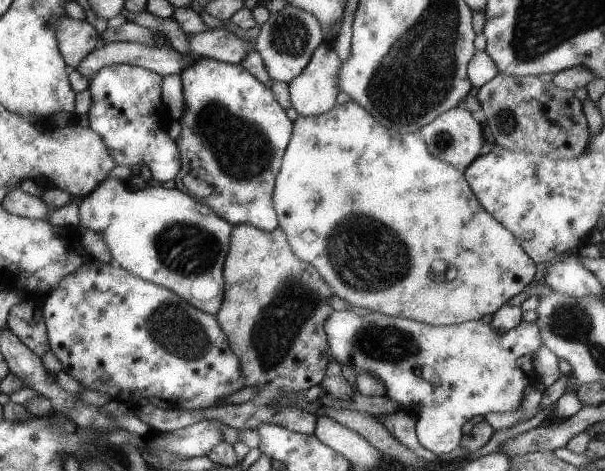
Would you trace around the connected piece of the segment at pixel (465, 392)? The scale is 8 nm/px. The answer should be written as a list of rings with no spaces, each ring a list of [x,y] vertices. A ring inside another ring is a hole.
[[[339,310],[334,311],[327,320],[325,320],[325,333],[328,339],[328,357],[336,361],[338,364],[349,365],[356,373],[363,372],[373,374],[378,377],[386,389],[385,396],[398,405],[397,410],[405,410],[416,416],[416,438],[418,442],[428,449],[431,453],[443,455],[443,453],[452,452],[460,445],[461,425],[473,416],[483,416],[489,412],[512,412],[520,407],[521,398],[524,395],[524,389],[533,382],[537,382],[536,373],[532,368],[532,355],[538,350],[542,344],[540,338],[540,329],[535,322],[526,322],[521,320],[513,329],[506,332],[497,332],[490,327],[489,324],[482,324],[480,321],[471,320],[460,324],[449,324],[444,326],[432,326],[423,322],[416,322],[407,318],[388,316],[387,314],[378,314],[377,312],[369,312],[358,310]]]

